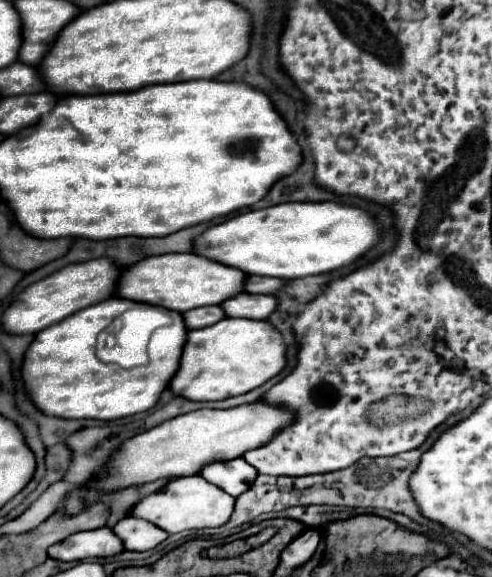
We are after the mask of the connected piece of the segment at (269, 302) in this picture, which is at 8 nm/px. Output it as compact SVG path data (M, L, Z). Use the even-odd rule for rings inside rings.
M236 294L228 300L224 300L222 310L226 316L232 318L254 318L254 320L264 320L272 310L276 308L276 298L268 294Z

